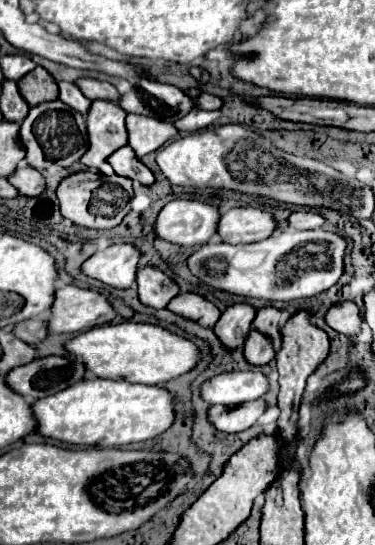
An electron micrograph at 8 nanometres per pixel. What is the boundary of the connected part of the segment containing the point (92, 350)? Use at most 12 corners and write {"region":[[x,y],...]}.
{"region":[[147,322],[91,328],[65,344],[99,378],[163,384],[197,344]]}

